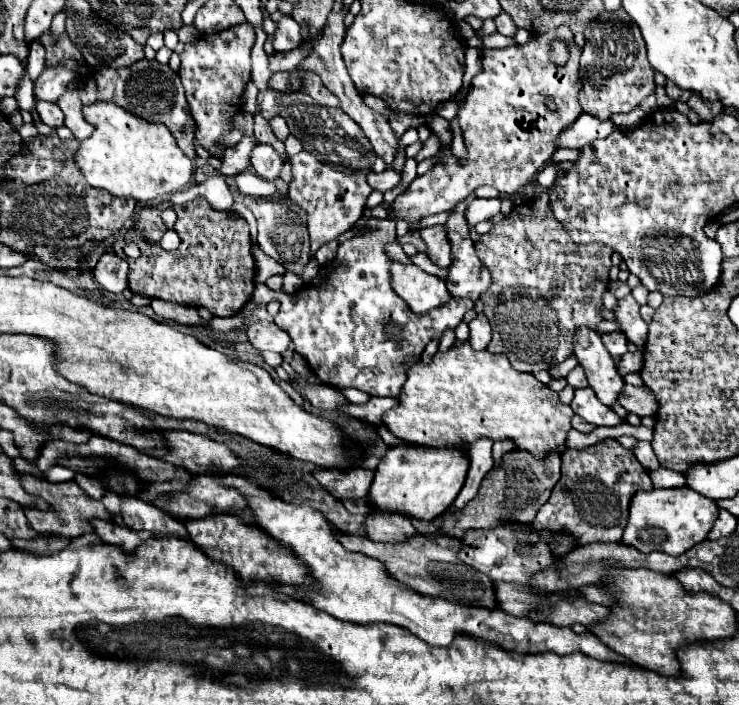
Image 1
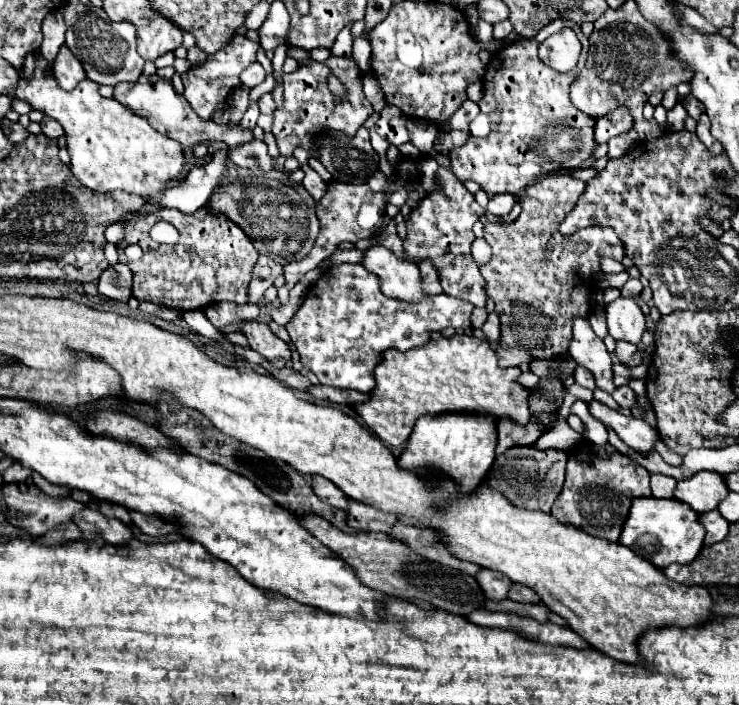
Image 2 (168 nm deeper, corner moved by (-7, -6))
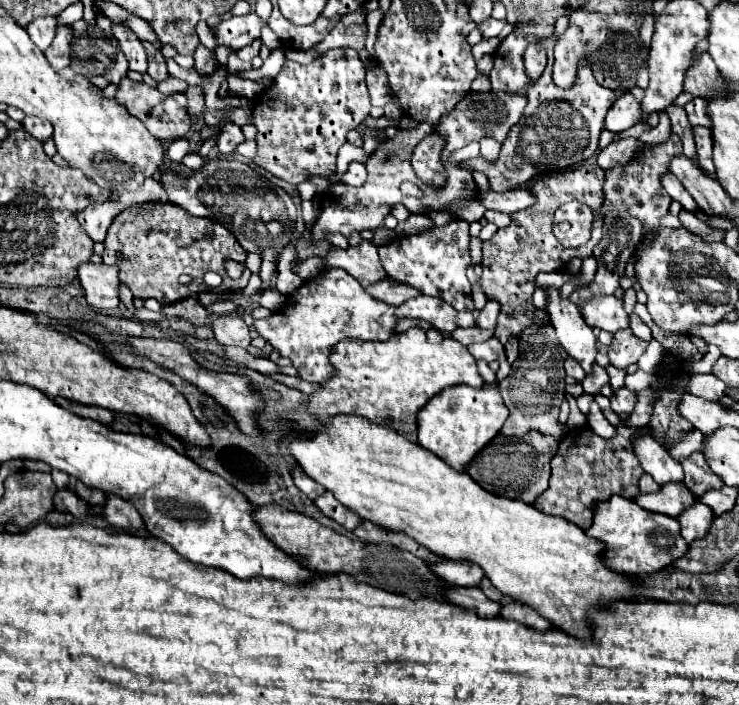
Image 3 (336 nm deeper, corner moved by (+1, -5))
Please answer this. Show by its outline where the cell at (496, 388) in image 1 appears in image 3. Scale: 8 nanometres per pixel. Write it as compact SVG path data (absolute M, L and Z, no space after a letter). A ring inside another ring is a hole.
M419 327L407 329L387 341L343 339L333 345L329 361L333 375L321 383L321 389L311 393L307 401L307 411L325 425L335 415L359 415L407 435L411 421L417 419L417 411L441 389L459 383L475 389L483 385L477 363L465 345L451 337L445 337L441 343L431 343L425 329Z

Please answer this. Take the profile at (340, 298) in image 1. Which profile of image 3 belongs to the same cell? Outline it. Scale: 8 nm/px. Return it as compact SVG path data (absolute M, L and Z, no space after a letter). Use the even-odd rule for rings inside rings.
M327 269L319 277L305 281L297 291L287 295L285 305L271 313L267 319L257 319L253 325L281 357L291 359L291 365L297 369L297 375L311 383L321 383L333 373L329 365L329 349L341 339L363 339L363 341L385 341L393 335L395 319L411 317L423 319L437 329L451 333L457 323L457 311L437 297L419 295L405 301L401 307L389 307L373 299L349 273L343 269Z

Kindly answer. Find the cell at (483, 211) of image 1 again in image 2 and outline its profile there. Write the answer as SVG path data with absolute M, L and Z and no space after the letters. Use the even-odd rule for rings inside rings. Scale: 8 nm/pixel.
M495 194L495 196L491 196L491 200L487 204L487 212L489 214L509 214L513 204L515 204L513 194Z

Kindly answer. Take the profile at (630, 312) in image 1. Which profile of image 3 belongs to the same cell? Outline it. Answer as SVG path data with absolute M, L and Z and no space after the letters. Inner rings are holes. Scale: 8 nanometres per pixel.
M613 295L591 297L581 307L581 315L591 327L599 327L603 331L615 333L617 329L629 327L629 315L623 309L623 301L615 299Z

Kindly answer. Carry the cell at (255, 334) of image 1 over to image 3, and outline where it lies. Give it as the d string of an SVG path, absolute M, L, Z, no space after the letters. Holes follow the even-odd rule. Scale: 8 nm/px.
M221 315L211 321L211 329L215 333L215 339L221 345L237 345L237 347L251 347L249 327L241 319L241 315Z

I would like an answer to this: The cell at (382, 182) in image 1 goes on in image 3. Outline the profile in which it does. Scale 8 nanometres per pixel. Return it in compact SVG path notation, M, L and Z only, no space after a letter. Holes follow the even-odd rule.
M349 163L347 171L341 175L341 183L343 185L353 185L353 187L361 187L367 179L367 169L363 163Z

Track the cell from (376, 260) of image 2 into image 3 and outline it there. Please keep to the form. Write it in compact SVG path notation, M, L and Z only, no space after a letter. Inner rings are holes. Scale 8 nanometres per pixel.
M361 241L355 247L337 249L331 247L329 253L323 257L325 267L339 267L345 269L351 277L355 277L363 287L373 285L385 277L385 271L381 269L381 261L377 255L377 247L369 241Z

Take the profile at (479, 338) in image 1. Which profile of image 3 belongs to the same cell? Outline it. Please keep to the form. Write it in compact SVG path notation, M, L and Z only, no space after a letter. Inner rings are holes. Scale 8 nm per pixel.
M489 299L487 305L479 313L477 327L481 327L481 329L493 329L497 325L497 317L499 317L499 301Z

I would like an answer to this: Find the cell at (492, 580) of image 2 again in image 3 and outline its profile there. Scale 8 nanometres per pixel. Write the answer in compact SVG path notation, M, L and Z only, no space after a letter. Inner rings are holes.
M453 559L441 563L429 563L429 569L443 581L461 587L477 587L481 577L485 575L479 565L467 561L453 561Z

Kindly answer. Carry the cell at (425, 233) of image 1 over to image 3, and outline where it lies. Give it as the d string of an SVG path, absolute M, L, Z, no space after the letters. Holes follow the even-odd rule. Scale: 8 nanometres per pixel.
M389 279L379 281L379 285L371 285L369 293L371 293L371 297L385 301L387 305L401 305L401 303L405 303L405 299L409 301L411 297L419 295L417 289L409 289L407 285L397 285Z

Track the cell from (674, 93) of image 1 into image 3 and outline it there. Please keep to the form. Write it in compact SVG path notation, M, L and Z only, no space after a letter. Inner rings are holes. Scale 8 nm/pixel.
M695 97L691 103L685 105L685 109L687 109L687 115L689 115L691 125L713 127L713 123L711 123L711 119L709 119L709 113L707 113L707 101L705 101L705 99Z

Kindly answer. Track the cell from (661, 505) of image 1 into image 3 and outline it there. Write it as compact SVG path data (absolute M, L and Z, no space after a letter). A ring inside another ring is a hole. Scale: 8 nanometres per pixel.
M613 495L595 505L593 523L585 533L603 543L603 559L611 571L631 577L657 573L669 567L673 561L681 559L689 547L679 535L677 519L645 511L635 501L621 495Z

